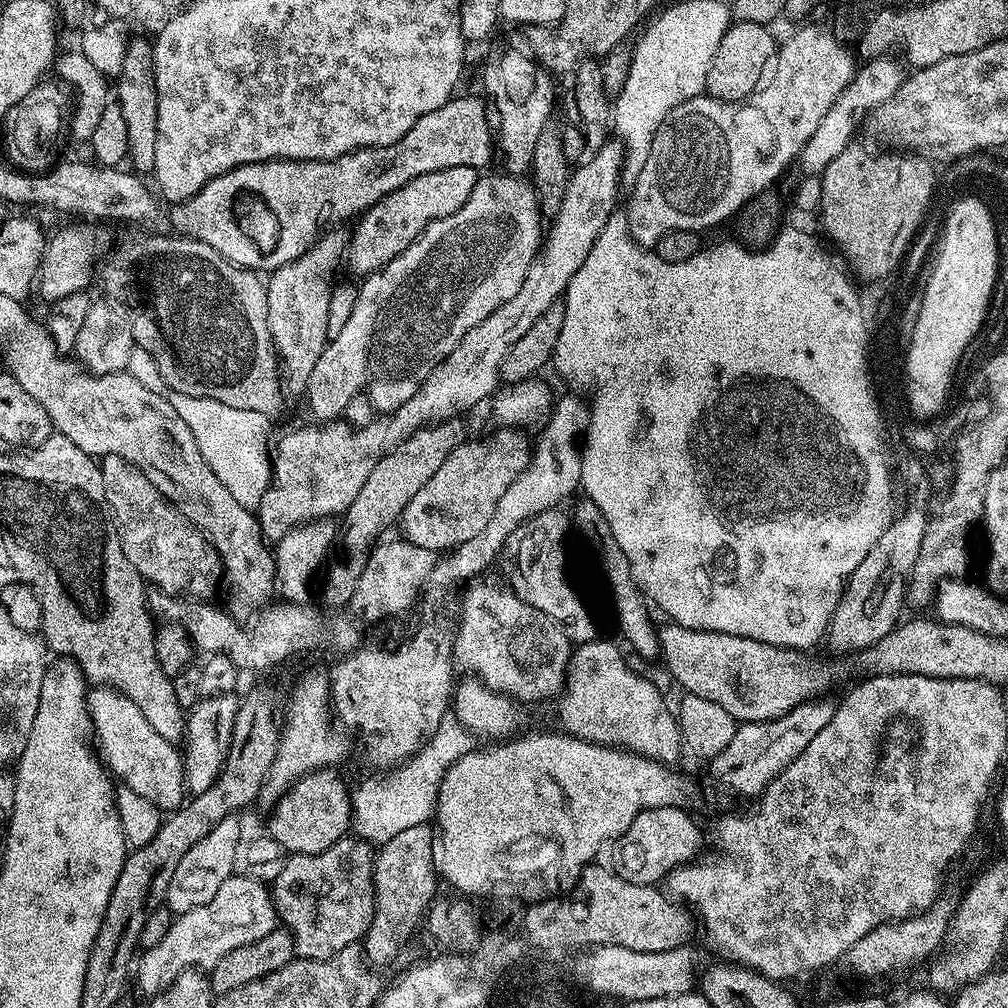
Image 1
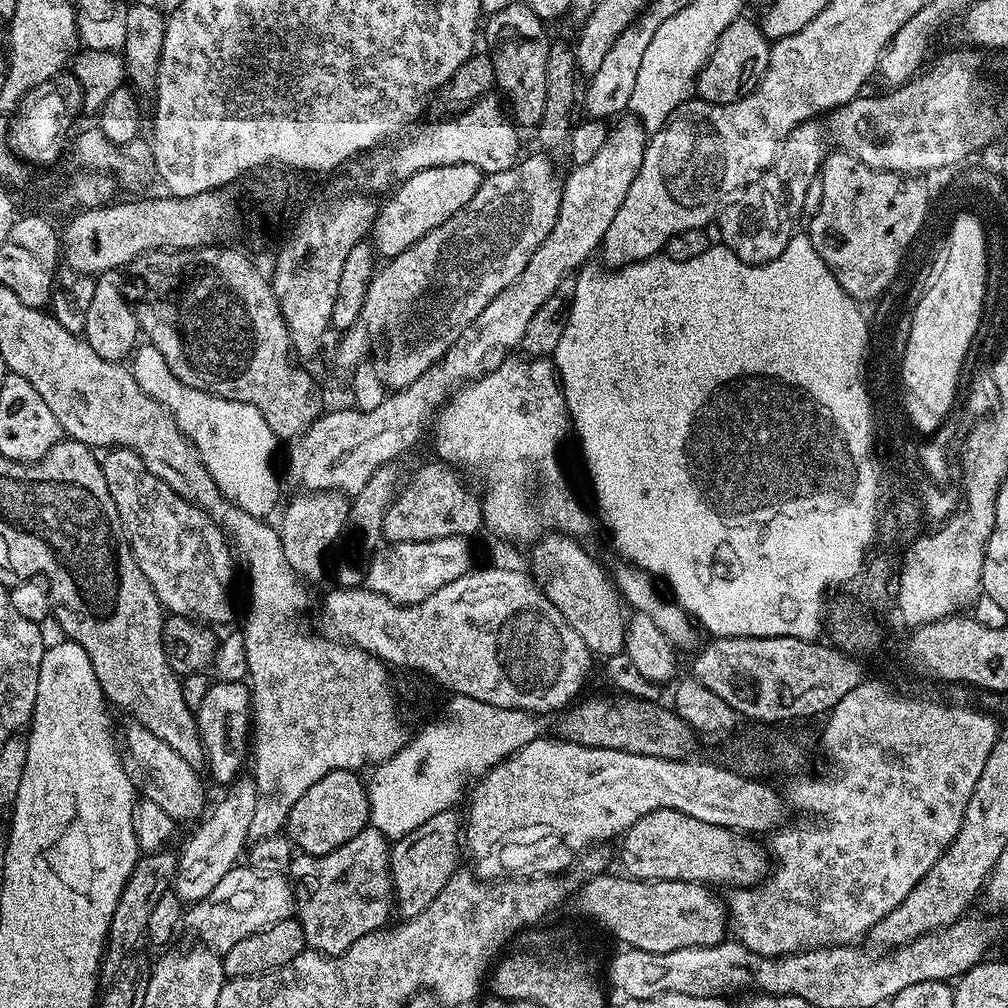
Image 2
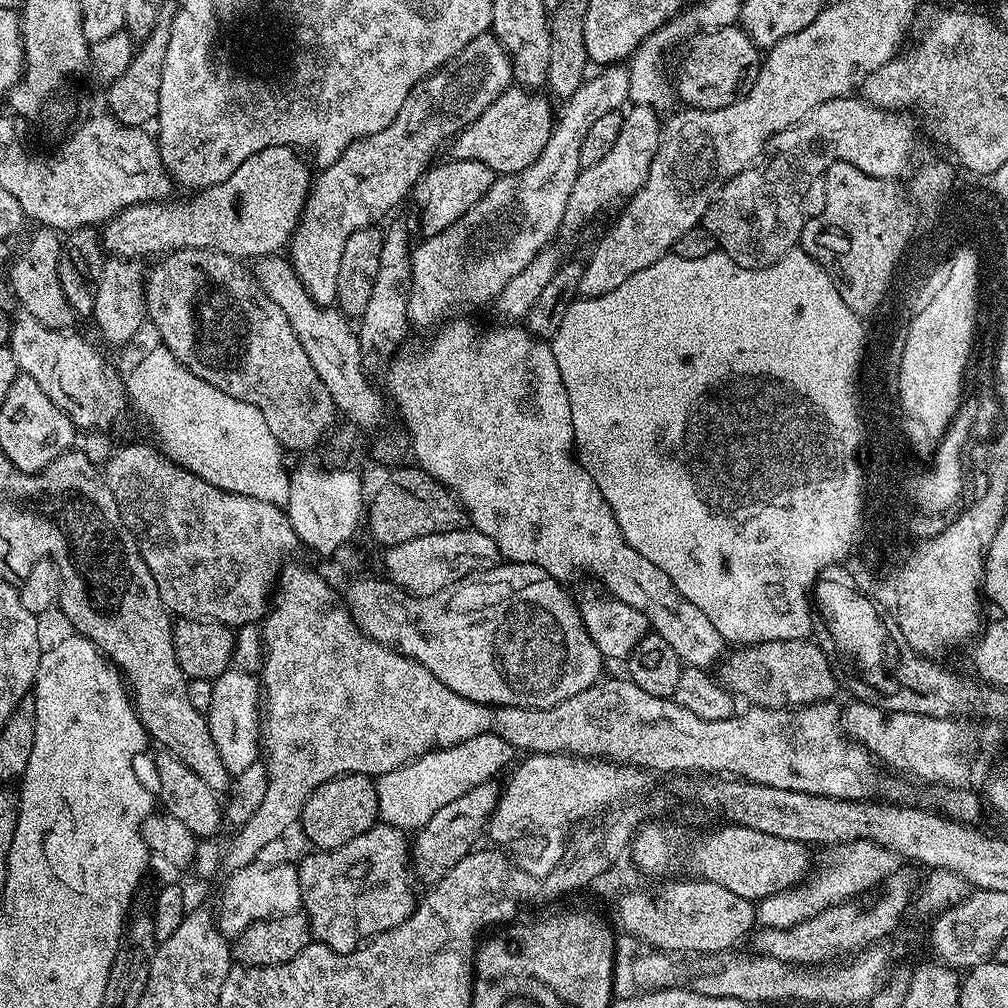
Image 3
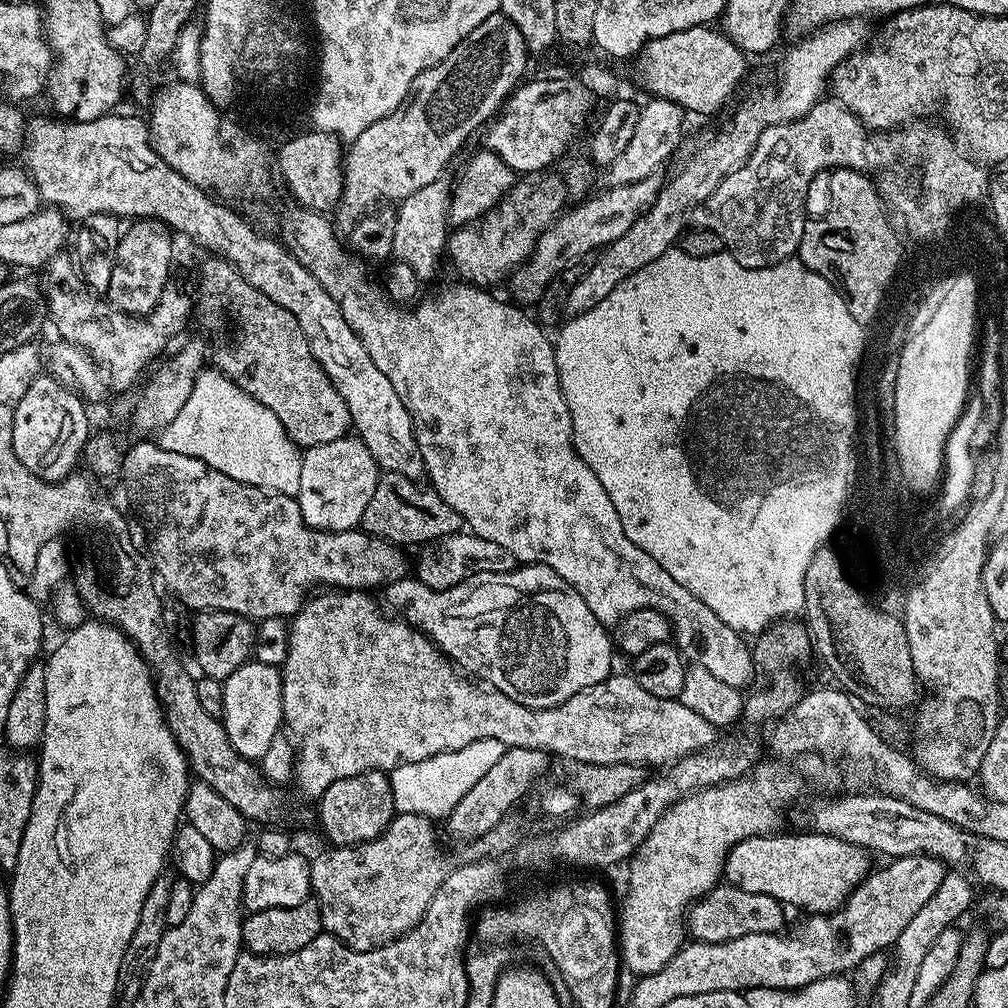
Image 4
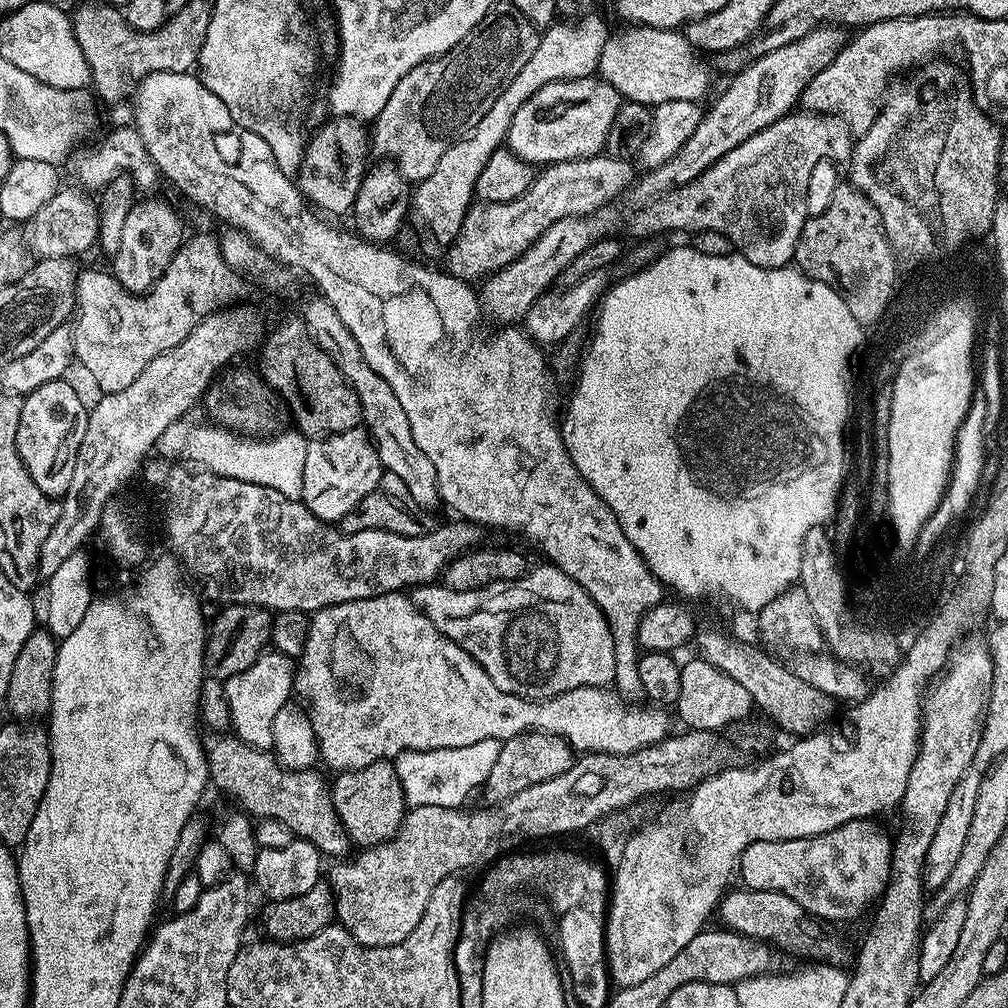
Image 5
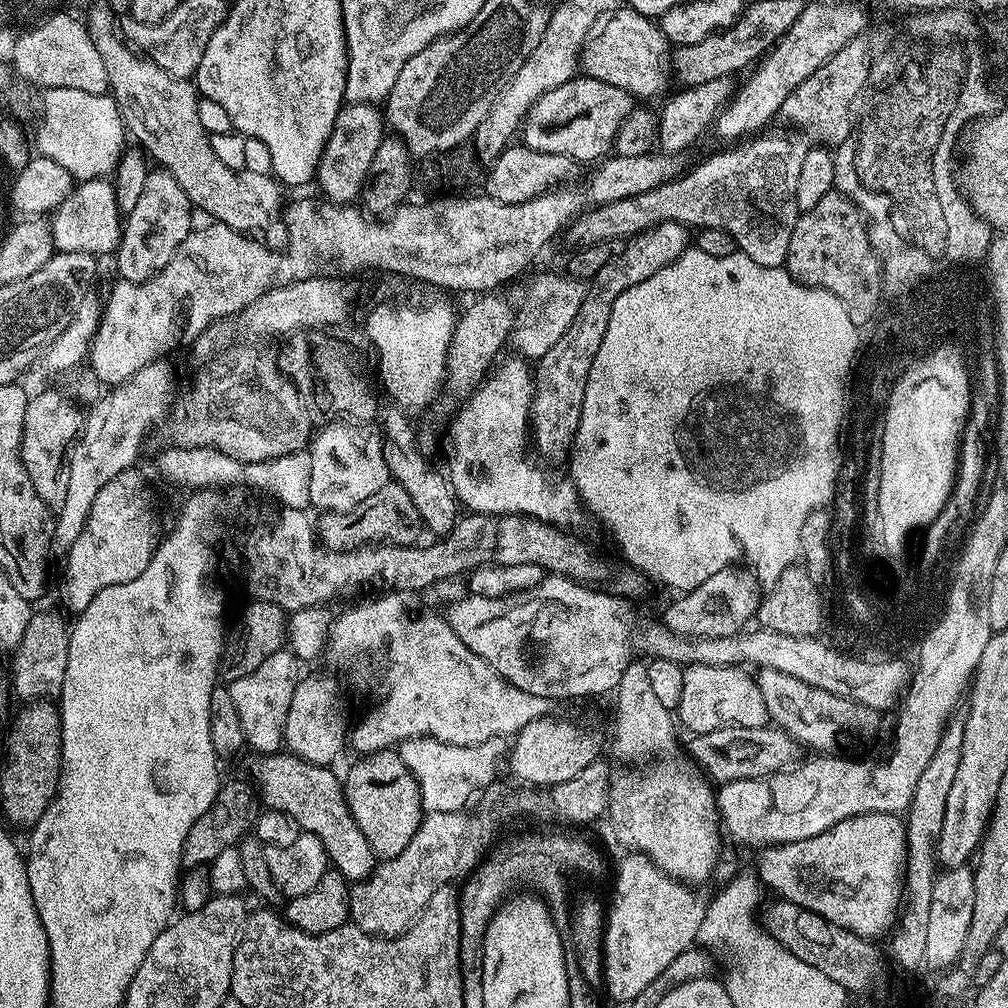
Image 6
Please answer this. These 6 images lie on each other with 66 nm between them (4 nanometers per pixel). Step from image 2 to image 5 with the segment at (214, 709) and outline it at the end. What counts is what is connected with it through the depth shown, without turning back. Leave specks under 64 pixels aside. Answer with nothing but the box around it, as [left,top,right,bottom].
[223,650,295,750]

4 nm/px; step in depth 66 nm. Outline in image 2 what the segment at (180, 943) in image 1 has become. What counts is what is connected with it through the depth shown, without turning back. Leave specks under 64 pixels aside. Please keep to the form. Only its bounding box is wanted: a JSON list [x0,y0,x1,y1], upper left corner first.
[182,866,296,954]

